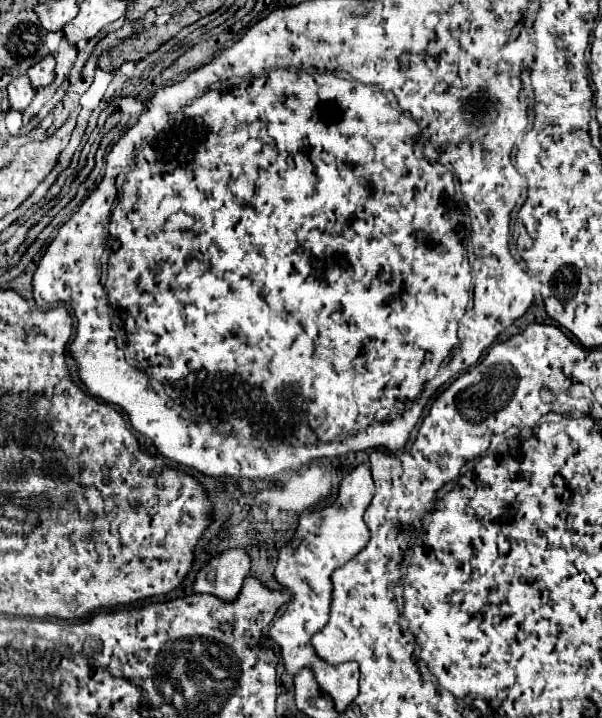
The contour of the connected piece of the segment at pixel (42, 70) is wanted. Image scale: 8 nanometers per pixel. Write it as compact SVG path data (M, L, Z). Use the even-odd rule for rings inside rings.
M52 55L44 57L42 61L38 61L34 67L28 69L28 77L32 81L32 87L34 89L40 89L40 87L48 87L48 83L52 83L52 79L56 77L56 61L52 59Z

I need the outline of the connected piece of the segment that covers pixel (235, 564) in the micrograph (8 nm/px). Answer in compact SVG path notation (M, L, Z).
M228 549L210 559L210 563L196 573L192 591L218 595L218 599L230 603L240 593L242 581L248 577L248 571L248 553L244 549Z

